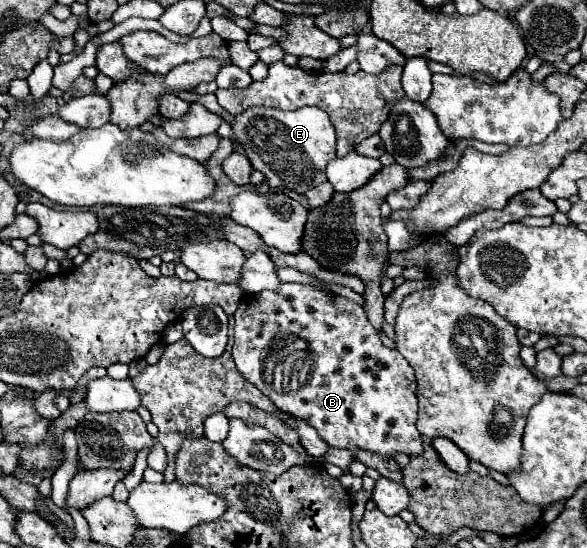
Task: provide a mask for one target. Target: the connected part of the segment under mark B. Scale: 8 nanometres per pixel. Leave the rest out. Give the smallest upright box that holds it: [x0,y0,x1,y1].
[232,283,424,457]

